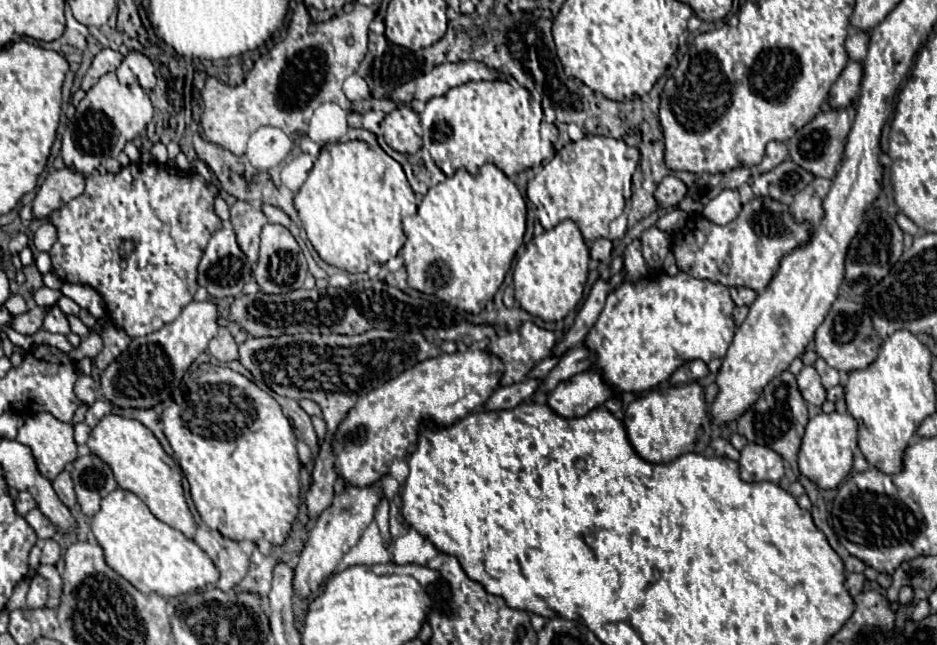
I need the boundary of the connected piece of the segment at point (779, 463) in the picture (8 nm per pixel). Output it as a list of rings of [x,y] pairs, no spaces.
[[[747,443],[741,449],[739,471],[745,483],[759,483],[759,481],[779,483],[779,479],[785,475],[783,457],[771,451],[769,447],[757,443]]]

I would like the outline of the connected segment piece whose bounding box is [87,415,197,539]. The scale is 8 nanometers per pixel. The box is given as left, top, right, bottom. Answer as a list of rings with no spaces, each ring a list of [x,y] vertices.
[[[107,415],[93,429],[87,445],[113,469],[115,481],[121,489],[127,489],[141,497],[141,501],[159,521],[181,531],[189,539],[195,537],[197,523],[193,521],[193,515],[185,503],[181,473],[173,467],[173,459],[163,451],[161,443],[143,423],[135,419],[123,419],[119,415]]]

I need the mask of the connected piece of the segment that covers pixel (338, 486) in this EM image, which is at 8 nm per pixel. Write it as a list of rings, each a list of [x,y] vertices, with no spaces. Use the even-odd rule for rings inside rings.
[[[341,477],[335,483],[335,497],[333,503],[317,517],[317,525],[311,529],[309,541],[305,543],[305,549],[299,555],[299,563],[293,573],[293,589],[301,599],[313,597],[313,593],[319,589],[319,585],[333,575],[335,567],[343,559],[345,553],[361,539],[367,525],[373,521],[375,507],[379,503],[381,489],[375,487],[353,487],[347,485]]]

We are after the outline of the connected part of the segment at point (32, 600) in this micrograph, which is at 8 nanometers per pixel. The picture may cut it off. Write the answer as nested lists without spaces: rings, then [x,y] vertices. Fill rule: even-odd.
[[[33,577],[27,593],[27,609],[39,609],[39,607],[45,607],[45,603],[47,603],[45,581],[39,577]]]

